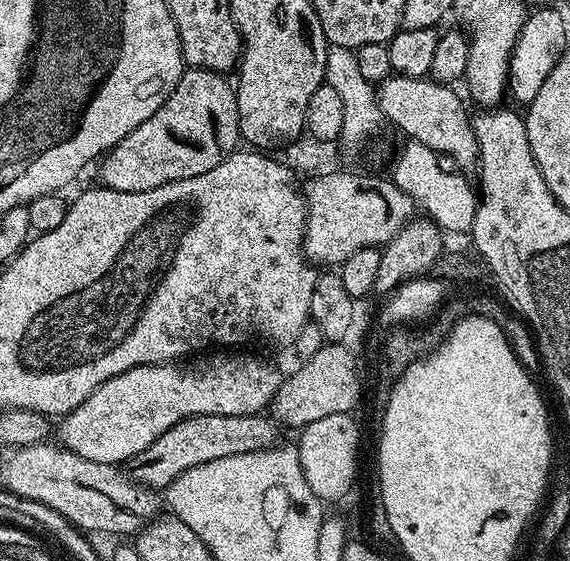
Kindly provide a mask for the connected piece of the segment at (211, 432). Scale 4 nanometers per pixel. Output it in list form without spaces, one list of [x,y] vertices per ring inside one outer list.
[[[212,413],[188,417],[172,425],[172,429],[160,433],[160,437],[156,437],[156,441],[148,445],[148,449],[136,453],[136,457],[129,460],[128,474],[143,487],[165,489],[172,481],[176,481],[176,477],[180,477],[180,473],[188,473],[188,469],[196,469],[196,465],[220,461],[220,457],[236,457],[244,453],[271,450],[279,442],[278,430],[279,424],[266,413],[257,415]]]

